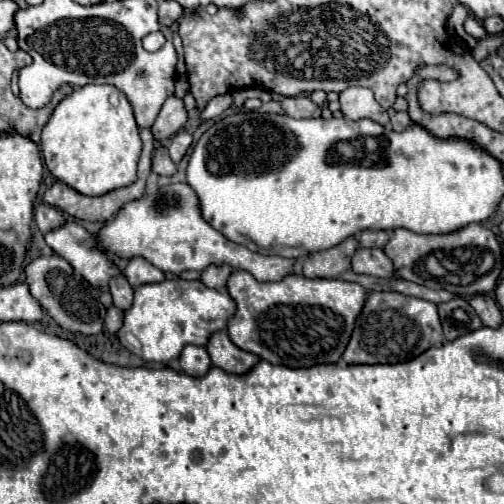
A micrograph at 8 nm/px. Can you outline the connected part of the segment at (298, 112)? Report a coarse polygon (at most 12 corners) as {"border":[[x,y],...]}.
{"border":[[287,97],[283,111],[295,119],[321,117],[309,97]]}

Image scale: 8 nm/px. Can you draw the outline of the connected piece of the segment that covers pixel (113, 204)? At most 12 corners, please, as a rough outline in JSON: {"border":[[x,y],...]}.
{"border":[[141,129],[137,181],[87,197],[55,181],[43,201],[79,221],[109,221],[125,203],[141,199],[155,139]]}

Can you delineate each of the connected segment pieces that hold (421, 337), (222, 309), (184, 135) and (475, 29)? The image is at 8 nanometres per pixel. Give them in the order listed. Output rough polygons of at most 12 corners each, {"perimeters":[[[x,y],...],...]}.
{"perimeters":[[[369,293],[347,365],[393,365],[443,345],[435,303]],[[201,281],[141,285],[117,337],[169,363],[227,327],[235,301]],[[179,131],[169,141],[169,153],[175,163],[181,161],[191,145],[191,135]],[[473,15],[465,19],[465,31],[475,39],[485,39],[487,31]]]}

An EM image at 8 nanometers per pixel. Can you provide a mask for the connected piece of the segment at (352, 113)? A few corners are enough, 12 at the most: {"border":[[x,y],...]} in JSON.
{"border":[[367,87],[341,91],[341,111],[347,119],[389,123],[387,111]]}

